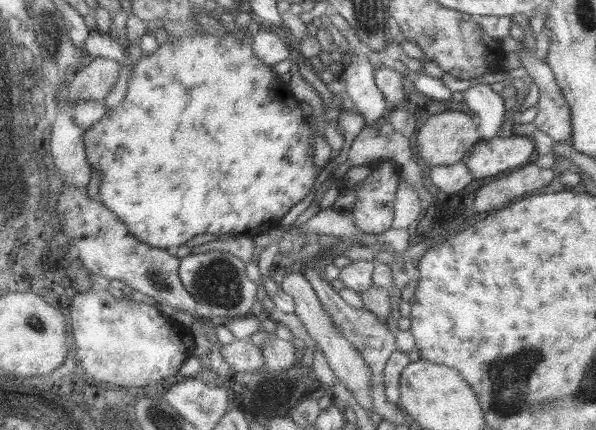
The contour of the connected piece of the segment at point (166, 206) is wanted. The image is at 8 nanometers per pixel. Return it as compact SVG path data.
M230 23L230 27L227 30L227 34L223 33L222 36L214 36L210 33L207 33L199 27L195 33L191 33L185 37L174 37L173 35L169 36L169 42L162 48L155 50L152 54L143 54L139 60L135 62L135 69L133 69L133 75L128 80L128 88L127 93L125 94L125 98L123 98L123 103L117 107L113 107L113 109L108 109L107 113L105 113L105 117L95 124L90 130L87 130L82 135L83 144L86 149L86 158L89 160L91 164L91 168L93 168L92 172L99 172L101 174L101 183L99 186L99 200L103 203L105 208L109 208L110 212L113 214L117 214L117 218L121 218L121 222L125 223L127 226L127 230L130 235L137 238L137 240L141 240L145 244L152 246L156 249L168 250L171 246L181 246L181 244L185 244L187 240L193 238L193 236L197 236L197 234L227 234L227 232L235 232L237 236L247 236L254 237L263 233L267 233L272 229L276 229L281 222L281 219L293 206L299 204L301 200L305 200L306 196L309 196L311 188L313 188L315 184L315 180L319 176L320 172L315 167L315 163L313 163L314 158L314 149L311 144L309 144L310 138L310 126L307 122L307 118L305 114L301 111L301 102L295 100L293 94L288 89L289 83L285 80L285 78L280 77L273 68L267 66L264 62L261 62L253 49L251 48L251 37L245 35L245 27L239 25L234 25L234 23Z

